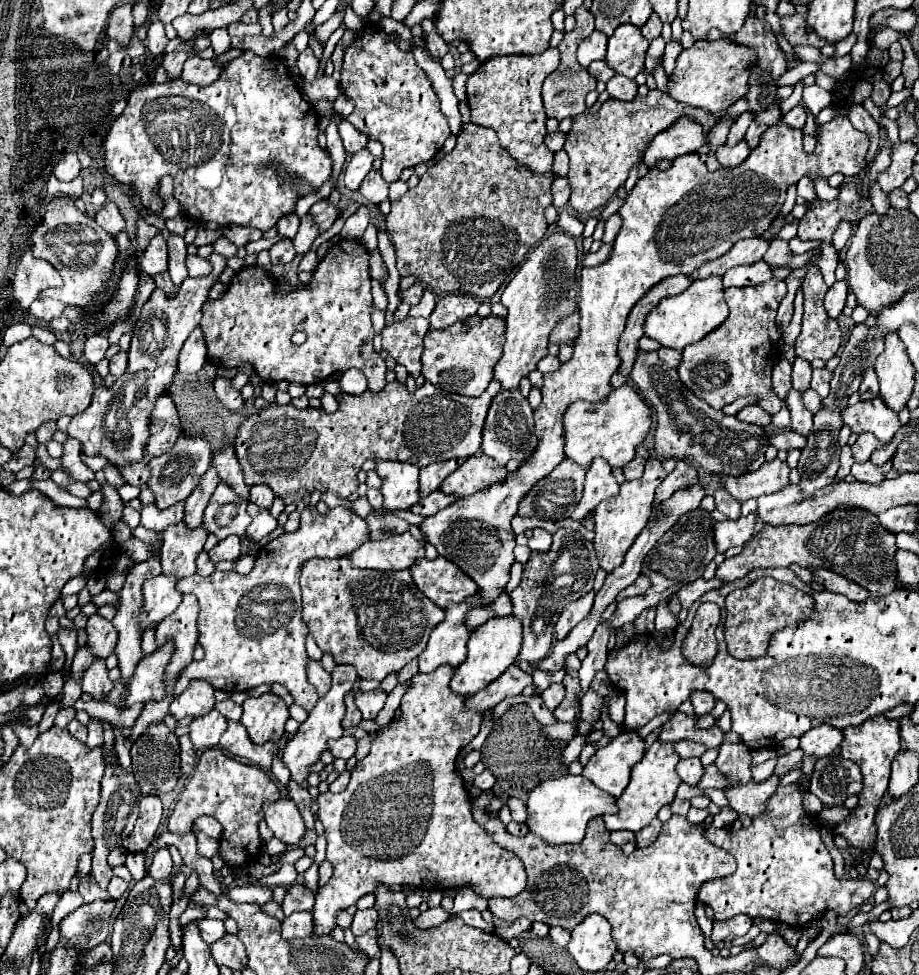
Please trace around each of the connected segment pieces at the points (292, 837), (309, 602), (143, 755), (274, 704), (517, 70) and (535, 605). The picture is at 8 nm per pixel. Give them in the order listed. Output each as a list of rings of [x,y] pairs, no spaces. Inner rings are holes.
[[[279,799],[275,803],[265,803],[265,821],[271,833],[285,845],[299,845],[305,835],[305,823],[291,799]]]
[[[337,557],[337,559],[309,559],[303,569],[301,569],[301,589],[303,589],[303,621],[307,623],[317,647],[323,653],[331,653],[337,665],[353,665],[357,675],[361,679],[375,679],[375,681],[383,681],[387,675],[391,673],[399,673],[411,659],[417,659],[421,655],[421,651],[427,645],[427,639],[433,631],[433,627],[437,627],[443,619],[445,619],[445,611],[439,609],[437,605],[433,605],[429,599],[425,599],[425,595],[421,595],[421,591],[417,591],[417,585],[413,583],[413,577],[409,571],[367,571],[367,569],[357,569],[349,563],[349,557]]]
[[[151,723],[145,735],[137,739],[131,747],[131,771],[141,787],[143,795],[165,795],[169,793],[179,779],[179,739],[173,731],[165,727],[165,723]]]
[[[273,693],[261,697],[247,697],[243,703],[241,725],[245,725],[251,741],[255,745],[267,741],[279,741],[283,737],[283,725],[289,719],[289,709],[285,701]]]
[[[549,47],[541,55],[507,55],[481,63],[481,67],[467,81],[467,103],[471,121],[481,127],[495,129],[501,147],[505,147],[519,163],[525,163],[535,173],[551,171],[553,151],[543,145],[545,109],[541,101],[541,85],[549,73],[559,67],[559,51]]]
[[[559,529],[553,535],[553,547],[547,553],[533,553],[525,565],[523,579],[515,591],[509,593],[513,615],[523,621],[523,647],[517,661],[537,663],[545,659],[553,639],[553,627],[565,605],[577,601],[593,589],[597,573],[597,555],[591,541],[585,541],[577,531]]]

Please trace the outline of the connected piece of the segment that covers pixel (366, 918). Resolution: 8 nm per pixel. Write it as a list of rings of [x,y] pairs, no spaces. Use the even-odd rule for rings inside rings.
[[[365,909],[365,911],[357,911],[353,915],[353,925],[351,925],[351,931],[355,937],[367,933],[369,929],[373,929],[377,923],[377,911],[375,909]]]

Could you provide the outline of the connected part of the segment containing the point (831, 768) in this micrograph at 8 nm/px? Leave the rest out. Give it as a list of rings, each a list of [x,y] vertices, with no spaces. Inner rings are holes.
[[[839,755],[817,759],[809,791],[817,795],[823,805],[843,805],[849,795],[857,795],[863,789],[863,777],[853,761],[845,761]]]

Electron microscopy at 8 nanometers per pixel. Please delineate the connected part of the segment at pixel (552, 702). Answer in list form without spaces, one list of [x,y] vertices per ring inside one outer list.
[[[555,683],[541,693],[541,699],[549,711],[555,711],[557,705],[563,701],[563,697],[565,697],[565,687],[561,683]]]

